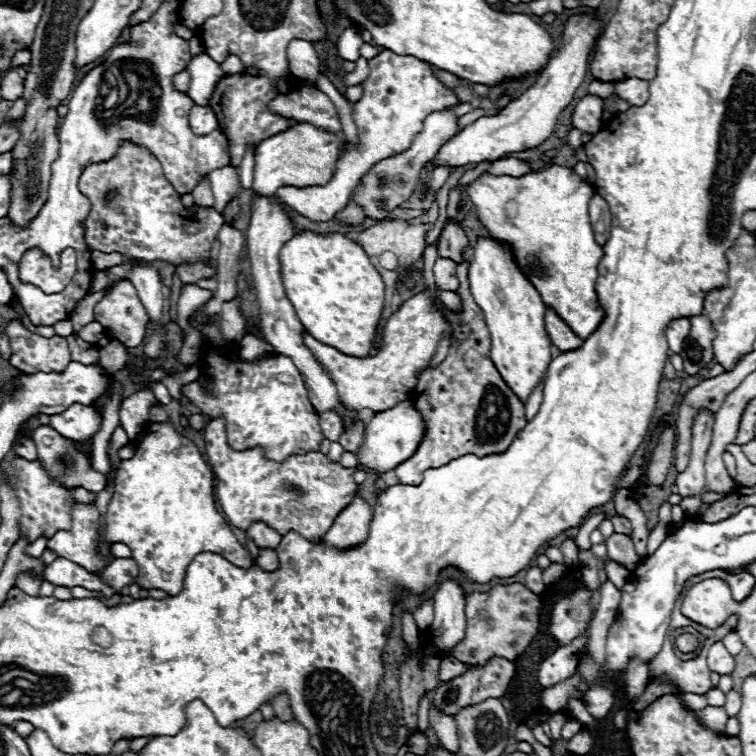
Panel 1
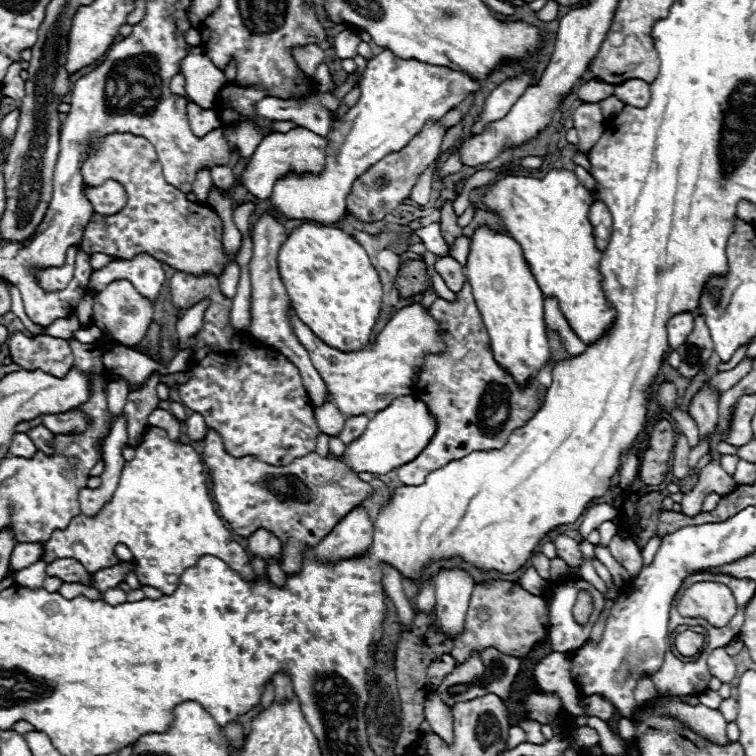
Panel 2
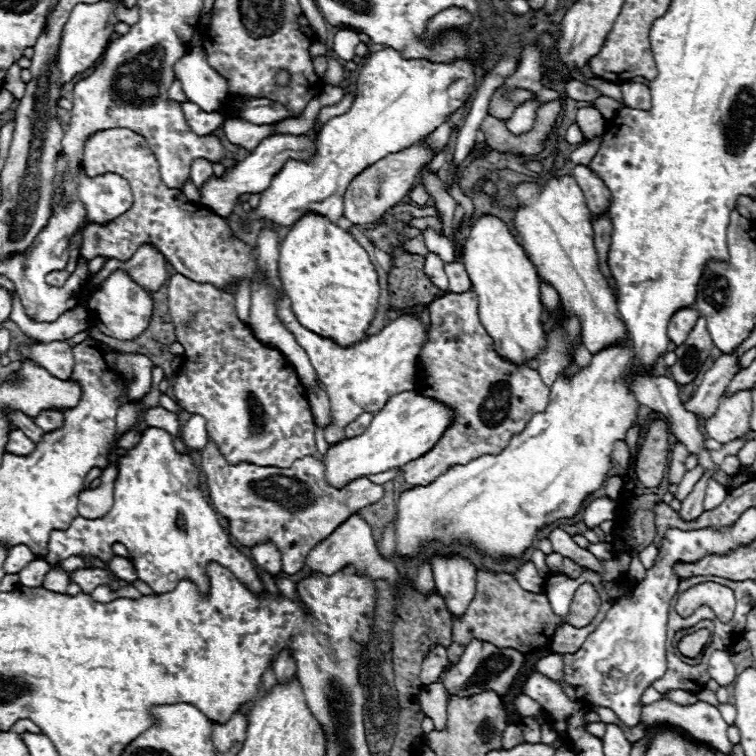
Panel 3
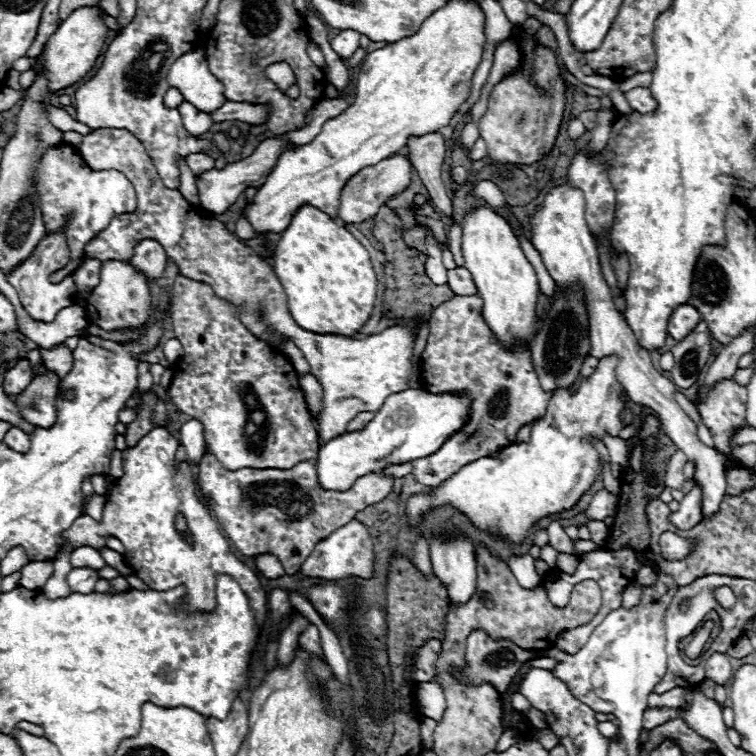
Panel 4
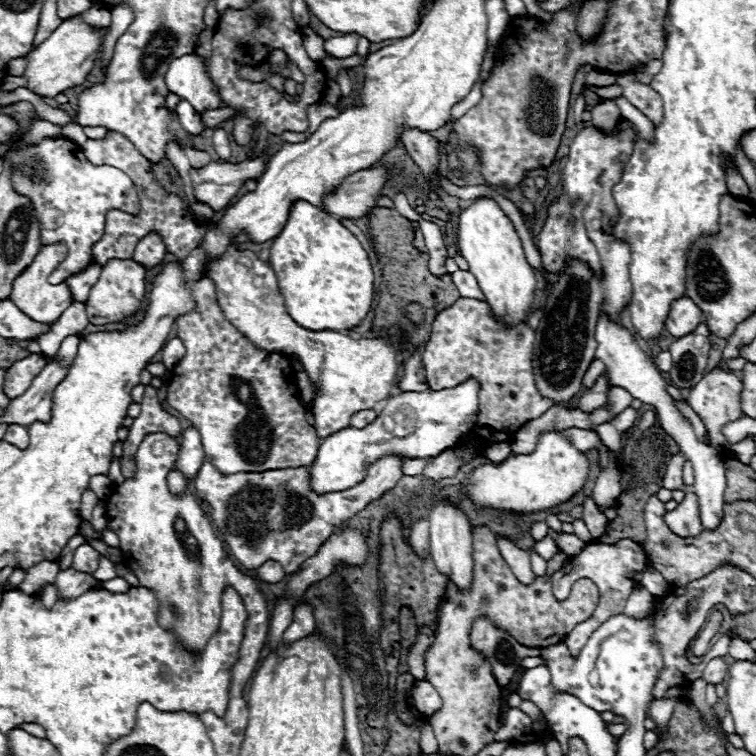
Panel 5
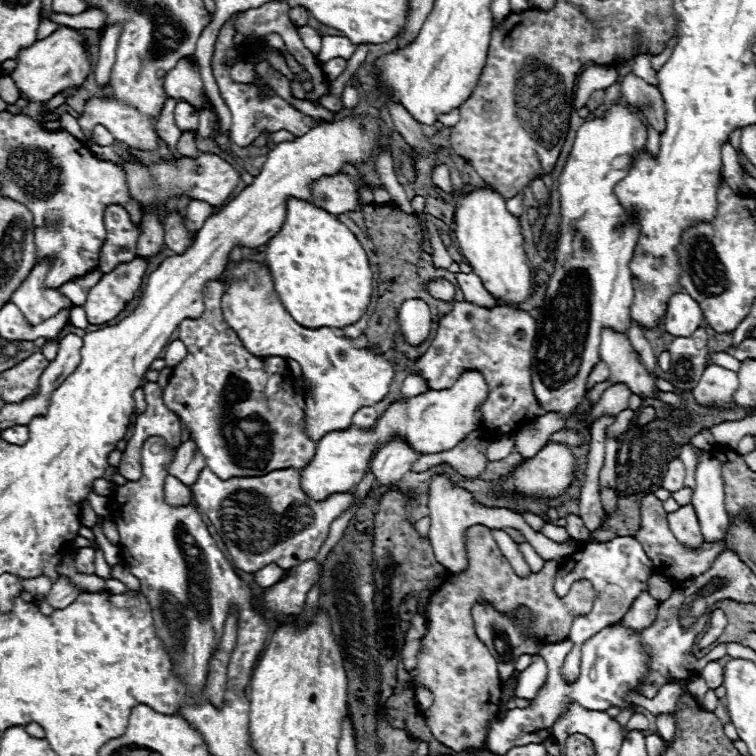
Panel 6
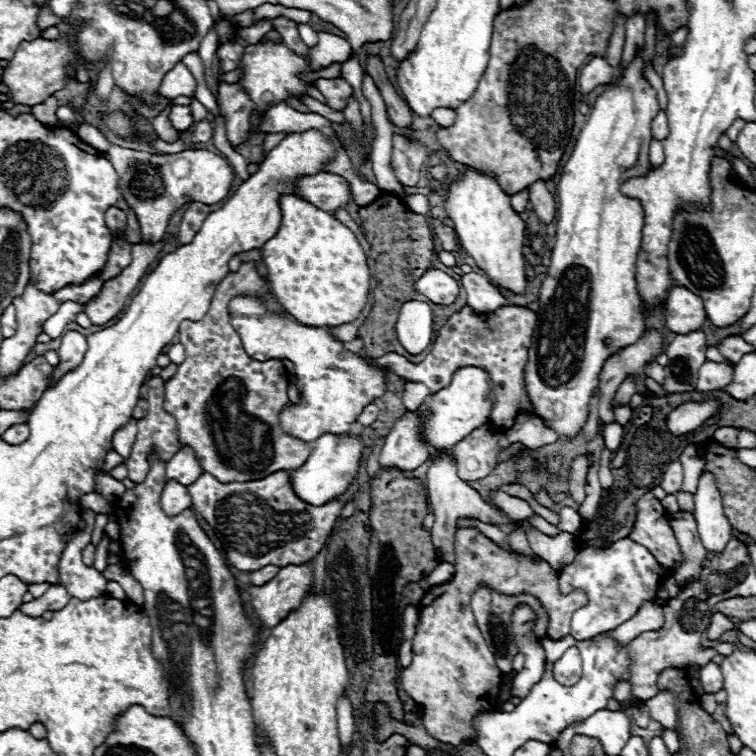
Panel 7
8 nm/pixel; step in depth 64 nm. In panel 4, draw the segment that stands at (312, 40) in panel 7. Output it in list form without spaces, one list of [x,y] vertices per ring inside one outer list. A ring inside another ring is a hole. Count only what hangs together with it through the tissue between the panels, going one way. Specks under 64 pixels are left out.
[[[308,40],[308,56],[310,56],[310,60],[318,66],[318,68],[324,68],[324,54],[322,54],[322,50],[312,42],[312,40]]]

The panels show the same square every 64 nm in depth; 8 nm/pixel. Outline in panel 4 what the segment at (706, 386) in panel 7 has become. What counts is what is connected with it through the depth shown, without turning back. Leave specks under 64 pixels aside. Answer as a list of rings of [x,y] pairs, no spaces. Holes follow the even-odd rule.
[[[726,378],[714,384],[704,402],[694,402],[704,426],[714,438],[714,448],[730,452],[730,430],[746,424],[746,388]]]

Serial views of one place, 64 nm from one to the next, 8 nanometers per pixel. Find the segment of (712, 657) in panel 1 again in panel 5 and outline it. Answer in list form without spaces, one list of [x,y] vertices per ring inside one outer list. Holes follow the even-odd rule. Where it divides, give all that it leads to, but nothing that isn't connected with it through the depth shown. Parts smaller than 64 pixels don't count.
[[[712,658],[706,668],[704,668],[704,674],[702,678],[708,682],[708,684],[722,684],[724,678],[728,674],[728,664],[722,660],[722,658]]]

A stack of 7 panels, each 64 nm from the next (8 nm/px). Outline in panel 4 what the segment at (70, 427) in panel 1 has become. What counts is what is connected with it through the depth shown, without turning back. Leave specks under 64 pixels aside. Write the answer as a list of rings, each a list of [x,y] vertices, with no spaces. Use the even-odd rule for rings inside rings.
[[[52,370],[36,376],[32,384],[14,400],[20,416],[34,426],[50,428],[56,422],[54,392],[58,390],[58,382],[60,378]]]

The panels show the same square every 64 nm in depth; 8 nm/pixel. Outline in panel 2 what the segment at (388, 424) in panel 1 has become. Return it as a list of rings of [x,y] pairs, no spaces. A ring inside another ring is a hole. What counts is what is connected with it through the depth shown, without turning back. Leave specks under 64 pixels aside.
[[[408,394],[408,396],[400,396],[400,398],[392,400],[392,404],[388,408],[376,412],[374,418],[370,418],[370,422],[368,422],[366,432],[358,440],[352,440],[346,446],[346,450],[344,450],[342,456],[334,456],[334,458],[340,460],[340,462],[344,462],[354,474],[360,474],[360,472],[388,474],[390,470],[394,470],[394,468],[398,468],[398,466],[414,460],[428,446],[428,442],[434,438],[434,434],[436,434],[436,418],[428,412],[426,404],[420,398],[414,398],[412,394]]]

